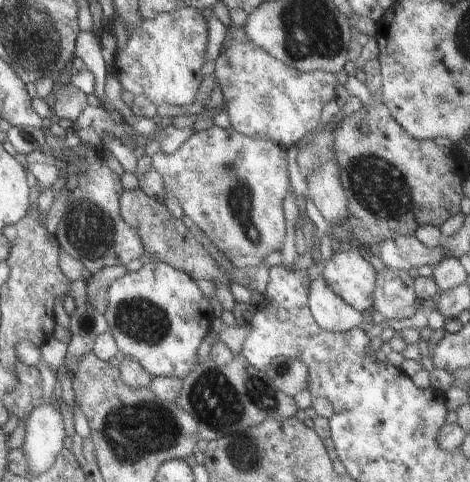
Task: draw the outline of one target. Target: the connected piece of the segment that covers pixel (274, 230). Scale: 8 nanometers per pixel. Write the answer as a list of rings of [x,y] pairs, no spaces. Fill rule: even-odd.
[[[222,120],[214,126],[210,126],[208,129],[200,129],[200,131],[194,132],[188,140],[184,141],[180,148],[173,154],[163,153],[161,150],[156,150],[152,155],[152,170],[156,170],[162,180],[164,181],[164,192],[166,195],[174,194],[178,198],[178,202],[182,207],[183,214],[188,216],[208,238],[216,245],[220,251],[224,253],[226,258],[239,269],[244,269],[248,266],[258,266],[260,262],[264,260],[266,255],[270,252],[280,251],[284,244],[284,238],[286,236],[286,218],[284,216],[284,210],[282,208],[286,195],[290,189],[290,178],[288,177],[288,160],[286,156],[285,148],[272,143],[271,141],[265,141],[264,139],[255,139],[233,131]]]

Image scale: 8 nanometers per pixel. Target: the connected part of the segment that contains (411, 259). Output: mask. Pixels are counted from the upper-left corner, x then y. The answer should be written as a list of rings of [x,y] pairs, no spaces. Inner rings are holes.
[[[396,236],[378,244],[378,258],[388,267],[408,271],[424,264],[435,267],[448,256],[444,256],[442,246],[428,248],[415,236]]]

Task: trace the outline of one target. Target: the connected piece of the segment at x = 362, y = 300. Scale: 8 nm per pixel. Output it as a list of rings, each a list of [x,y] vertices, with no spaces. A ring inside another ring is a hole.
[[[340,249],[319,265],[326,284],[346,304],[361,313],[374,306],[370,296],[376,286],[376,270],[357,249]]]

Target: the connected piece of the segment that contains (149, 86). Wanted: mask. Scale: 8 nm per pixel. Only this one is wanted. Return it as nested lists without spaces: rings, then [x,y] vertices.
[[[180,6],[153,19],[146,20],[142,17],[140,26],[132,28],[132,32],[127,32],[126,44],[118,45],[118,50],[114,54],[115,76],[122,84],[122,90],[132,92],[136,96],[145,96],[156,107],[162,104],[178,106],[178,108],[191,105],[196,99],[203,79],[200,69],[204,66],[204,52],[208,44],[208,20],[201,11],[202,9],[192,6]]]

